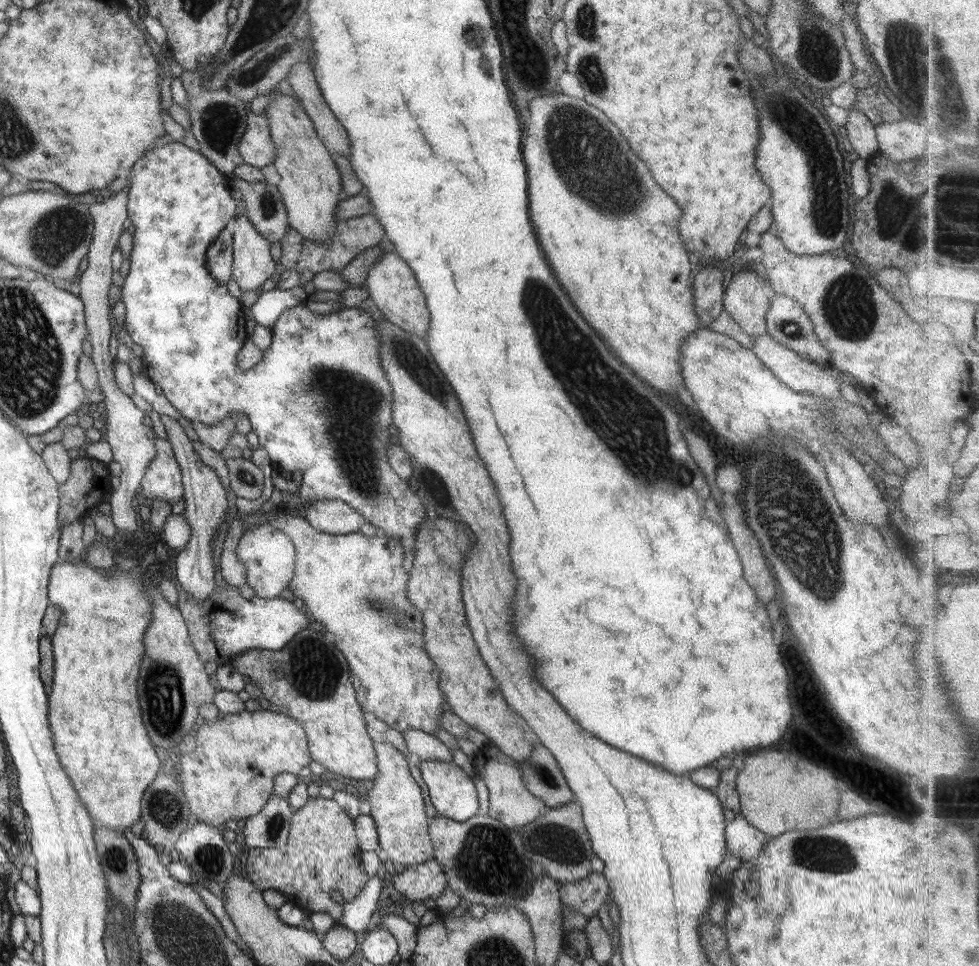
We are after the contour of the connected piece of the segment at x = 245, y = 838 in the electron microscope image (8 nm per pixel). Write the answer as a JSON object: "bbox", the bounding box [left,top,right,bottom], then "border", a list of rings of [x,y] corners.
{"bbox":[239,794,291,848],"border":[[[272,794],[257,814],[245,819],[239,835],[242,846],[265,848],[284,845],[291,815],[287,800]]]}

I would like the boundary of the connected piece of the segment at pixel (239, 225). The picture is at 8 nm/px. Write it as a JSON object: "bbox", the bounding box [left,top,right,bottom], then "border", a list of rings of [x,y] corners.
{"bbox":[232,217,275,290],"border":[[[246,217],[233,221],[232,278],[239,290],[260,290],[275,272],[275,261],[269,253],[270,242],[254,229]]]}

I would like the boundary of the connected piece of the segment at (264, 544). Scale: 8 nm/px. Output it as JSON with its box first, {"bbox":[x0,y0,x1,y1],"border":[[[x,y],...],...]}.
{"bbox":[237,526,295,598],"border":[[[271,526],[245,527],[245,532],[238,539],[237,561],[243,565],[246,574],[246,583],[253,589],[254,596],[260,598],[277,598],[294,575],[295,550],[291,540],[283,533],[275,532]]]}

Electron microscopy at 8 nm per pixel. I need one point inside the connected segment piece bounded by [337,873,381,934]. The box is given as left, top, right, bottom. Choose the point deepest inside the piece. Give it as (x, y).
(358, 914)

